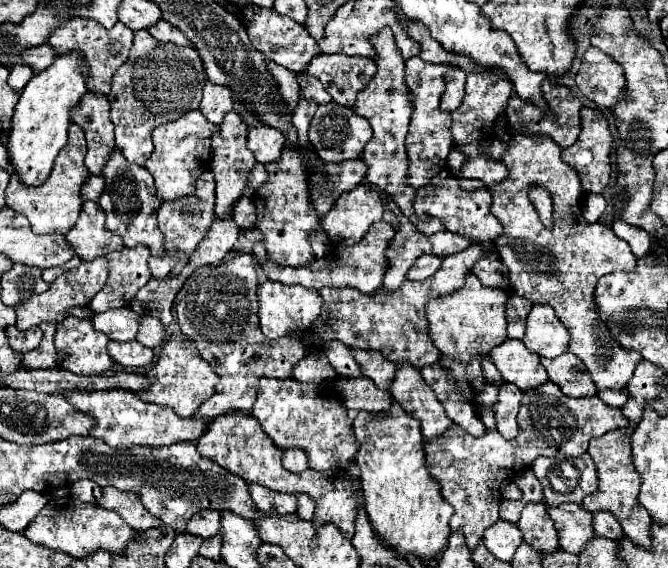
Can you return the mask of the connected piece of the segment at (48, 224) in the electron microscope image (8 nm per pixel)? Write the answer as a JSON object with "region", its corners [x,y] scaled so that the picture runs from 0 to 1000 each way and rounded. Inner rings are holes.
{"region":[[[108,217],[102,231],[102,252],[84,276],[81,298],[63,326],[42,329],[30,319],[30,308],[24,301],[15,305],[15,326],[9,333],[9,361],[21,368],[24,375],[39,379],[51,410],[96,410],[99,414],[108,403],[108,396],[114,396],[120,382],[120,368],[126,361],[120,336],[123,336],[123,326],[135,312],[126,290],[126,276],[129,276],[126,231],[114,217]]]}

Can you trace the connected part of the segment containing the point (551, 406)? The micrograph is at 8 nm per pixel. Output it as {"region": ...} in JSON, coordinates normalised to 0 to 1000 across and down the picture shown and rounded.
{"region":[[[817,671],[814,678],[805,678],[802,685],[781,692],[781,713],[775,724],[775,748],[778,748],[778,762],[772,773],[763,773],[763,776],[757,776],[749,762],[728,762],[722,769],[707,769],[707,766],[695,762],[686,748],[680,748],[674,759],[668,759],[668,766],[656,769],[653,776],[641,776],[635,783],[644,836],[662,850],[662,871],[680,893],[680,907],[674,914],[674,931],[683,938],[683,935],[692,935],[695,924],[713,924],[713,942],[704,942],[713,949],[701,949],[704,967],[713,967],[713,960],[722,952],[722,938],[746,914],[746,893],[749,893],[749,882],[744,877],[749,875],[746,864],[751,849],[762,842],[760,833],[772,833],[778,826],[793,822],[805,801],[868,805],[877,798],[877,787],[886,769],[898,769],[910,759],[940,752],[943,741],[931,731],[928,717],[907,713],[904,706],[898,706],[895,695],[877,699],[877,702],[844,699],[844,692],[838,688],[838,681],[832,674]]]}

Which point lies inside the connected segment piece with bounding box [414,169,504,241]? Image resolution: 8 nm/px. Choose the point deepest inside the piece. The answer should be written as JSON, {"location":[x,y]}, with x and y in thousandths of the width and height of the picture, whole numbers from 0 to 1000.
{"location":[699,375]}

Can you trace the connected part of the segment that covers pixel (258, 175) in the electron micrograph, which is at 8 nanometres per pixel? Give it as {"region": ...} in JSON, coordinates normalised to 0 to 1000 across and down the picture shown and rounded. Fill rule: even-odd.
{"region":[[[386,287],[386,290],[377,298],[377,308],[374,308],[374,315],[371,315],[371,326],[368,326],[368,333],[365,333],[365,343],[374,347],[389,326],[395,326],[398,315],[401,315],[401,305],[398,305],[395,290]]]}

